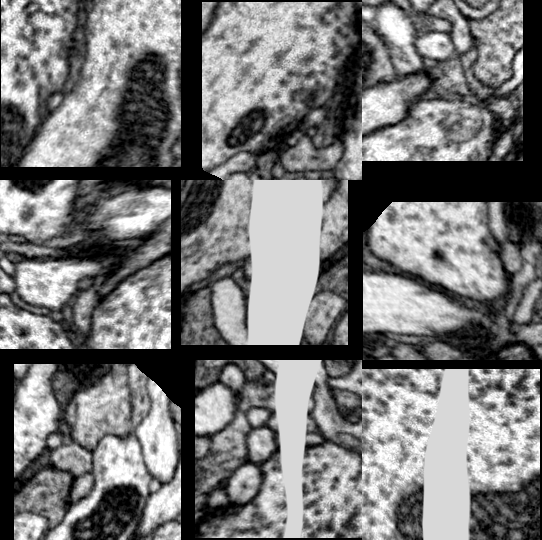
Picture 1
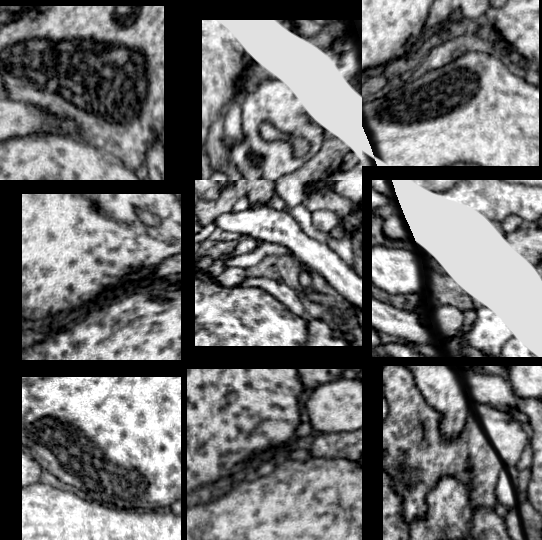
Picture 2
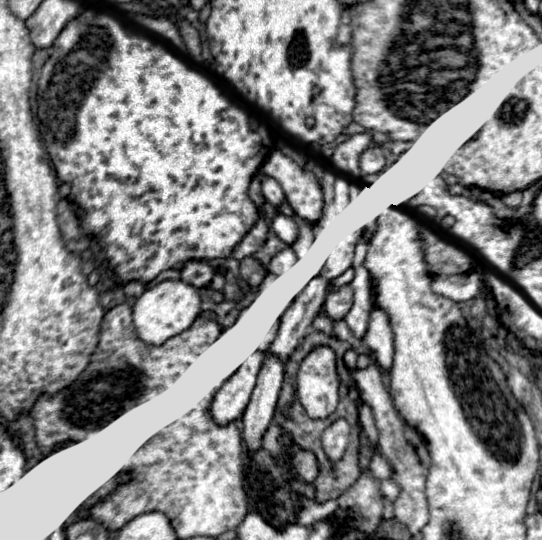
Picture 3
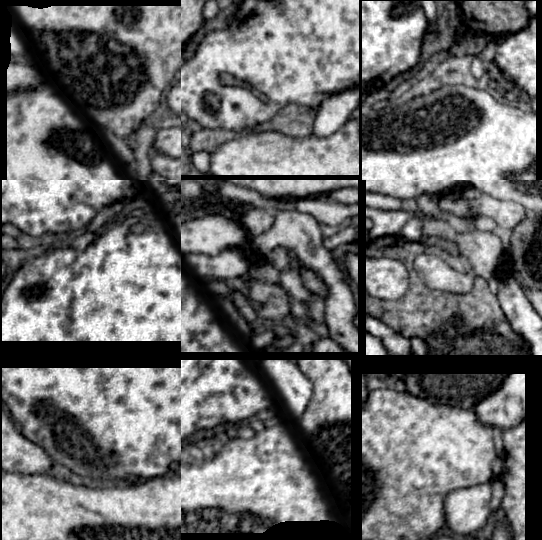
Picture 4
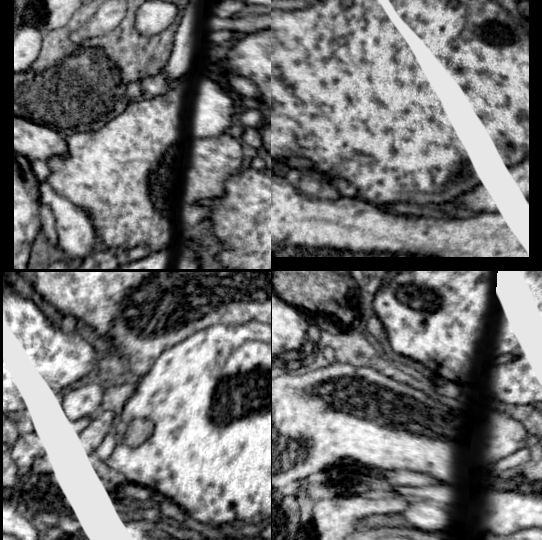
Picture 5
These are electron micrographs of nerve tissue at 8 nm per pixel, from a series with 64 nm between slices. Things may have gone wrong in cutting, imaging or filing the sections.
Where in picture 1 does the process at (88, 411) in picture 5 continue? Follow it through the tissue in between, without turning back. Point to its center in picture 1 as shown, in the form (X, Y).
(436, 45)

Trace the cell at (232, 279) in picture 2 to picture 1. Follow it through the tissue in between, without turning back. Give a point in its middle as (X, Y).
(243, 484)

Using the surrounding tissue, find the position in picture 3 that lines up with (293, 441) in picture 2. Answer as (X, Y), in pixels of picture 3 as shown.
(120, 293)

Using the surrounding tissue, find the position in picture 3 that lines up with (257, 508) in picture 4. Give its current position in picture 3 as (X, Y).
(11, 302)

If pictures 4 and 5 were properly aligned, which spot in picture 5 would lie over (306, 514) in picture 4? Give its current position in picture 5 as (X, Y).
(240, 258)

